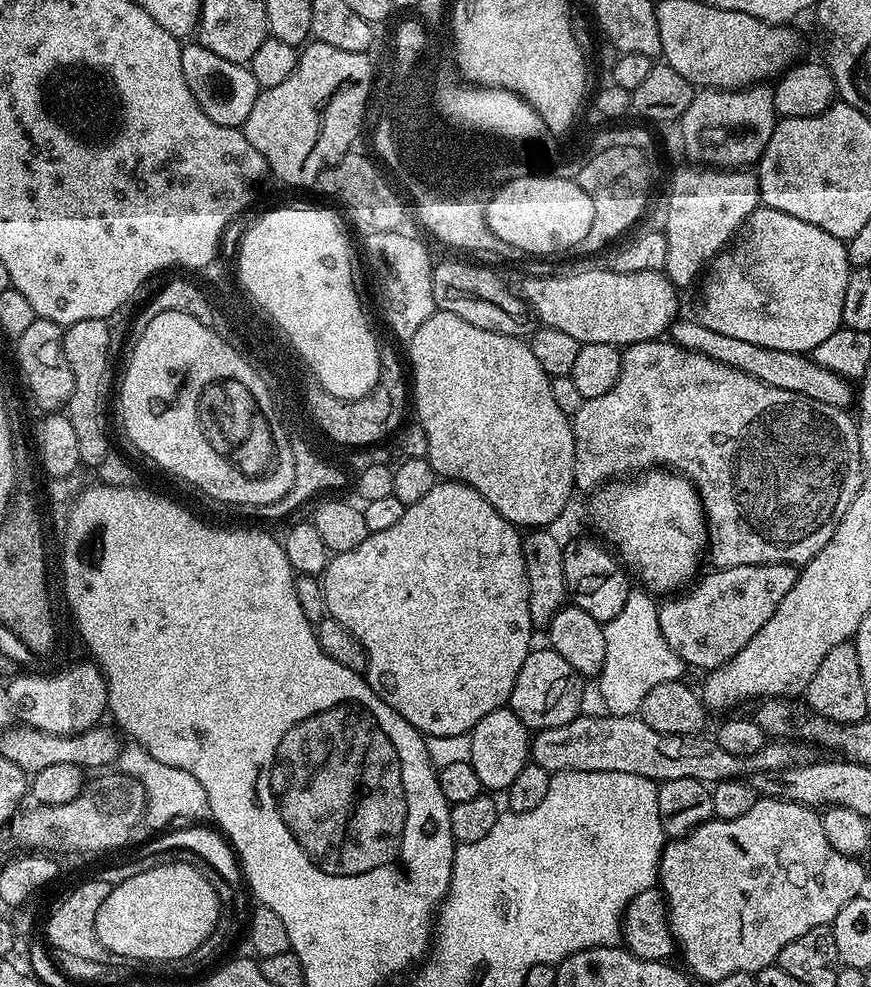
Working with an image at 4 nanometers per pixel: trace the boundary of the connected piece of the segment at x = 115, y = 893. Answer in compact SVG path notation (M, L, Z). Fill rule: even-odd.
M176 864L142 870L126 882L112 885L110 894L98 906L98 939L104 940L107 948L115 948L119 958L128 960L169 960L178 961L198 950L202 942L215 928L219 920L220 904L215 896L214 886L210 884L194 866Z

